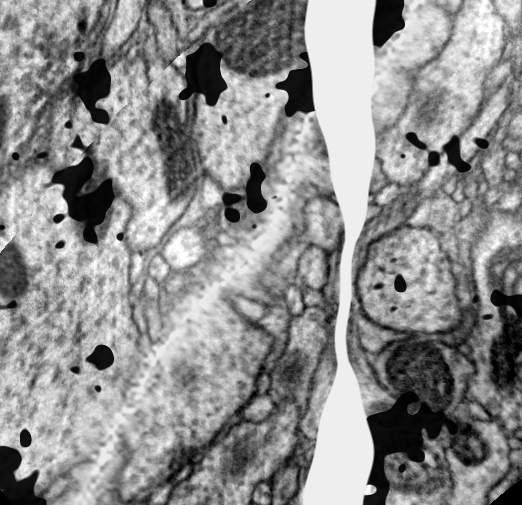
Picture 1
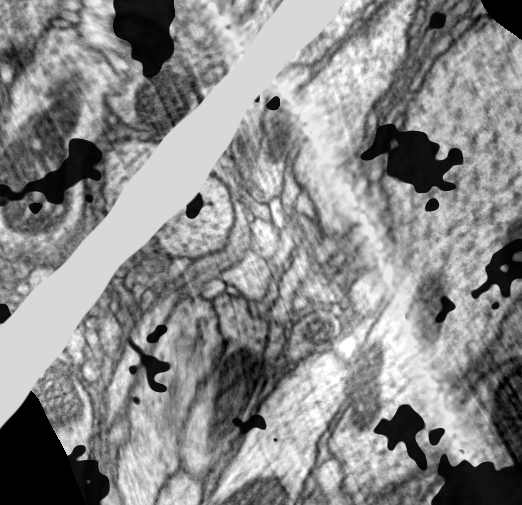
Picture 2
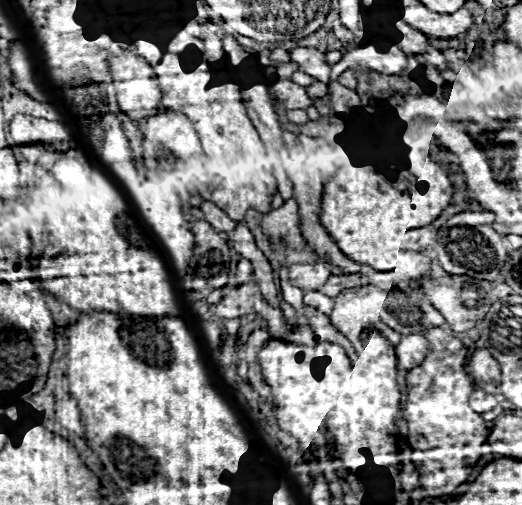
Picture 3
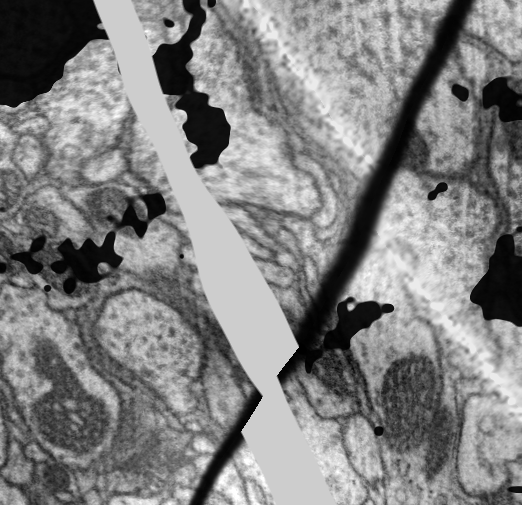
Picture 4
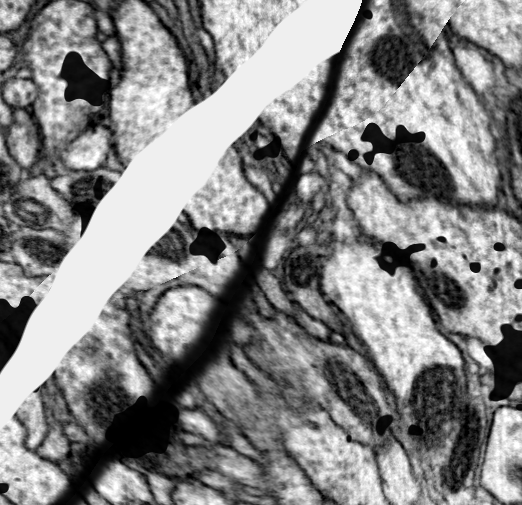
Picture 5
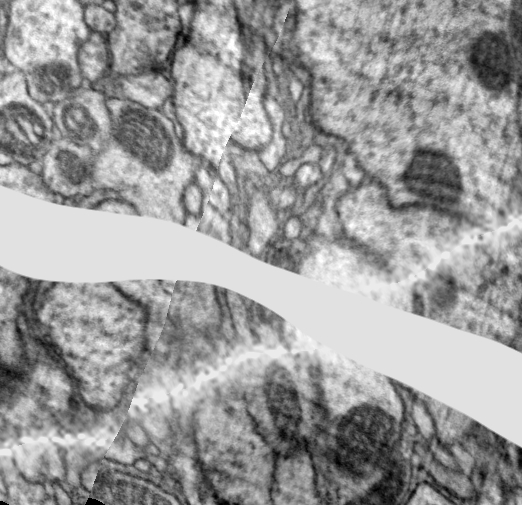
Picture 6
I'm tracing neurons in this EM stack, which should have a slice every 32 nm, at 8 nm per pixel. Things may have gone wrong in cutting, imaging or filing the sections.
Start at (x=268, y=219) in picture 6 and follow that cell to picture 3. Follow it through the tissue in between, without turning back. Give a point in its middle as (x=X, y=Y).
(x=243, y=272)

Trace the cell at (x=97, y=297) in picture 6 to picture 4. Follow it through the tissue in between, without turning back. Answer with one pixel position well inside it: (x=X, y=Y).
(x=151, y=338)

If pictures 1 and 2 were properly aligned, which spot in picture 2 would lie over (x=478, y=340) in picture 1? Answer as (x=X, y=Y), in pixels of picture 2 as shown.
(x=92, y=126)

